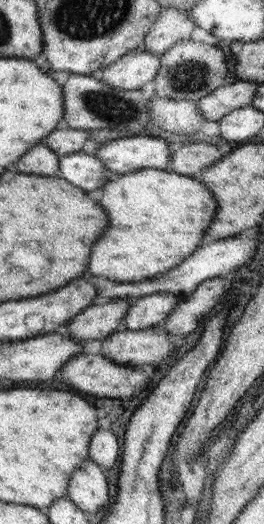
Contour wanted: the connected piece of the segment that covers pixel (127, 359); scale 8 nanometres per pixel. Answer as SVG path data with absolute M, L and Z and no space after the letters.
M162 326L140 331L122 330L102 340L100 353L117 364L125 366L154 365L176 351Z

